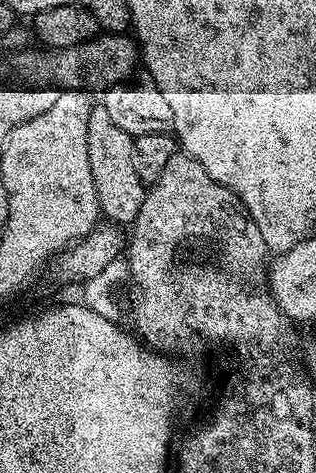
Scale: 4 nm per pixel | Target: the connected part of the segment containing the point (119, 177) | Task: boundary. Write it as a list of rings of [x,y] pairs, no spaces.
[[[102,103],[93,104],[90,111],[90,123],[86,126],[86,151],[90,155],[90,175],[94,175],[101,214],[121,227],[131,226],[138,211],[142,211],[146,187],[138,179],[138,170],[134,167],[134,138],[111,121]]]

